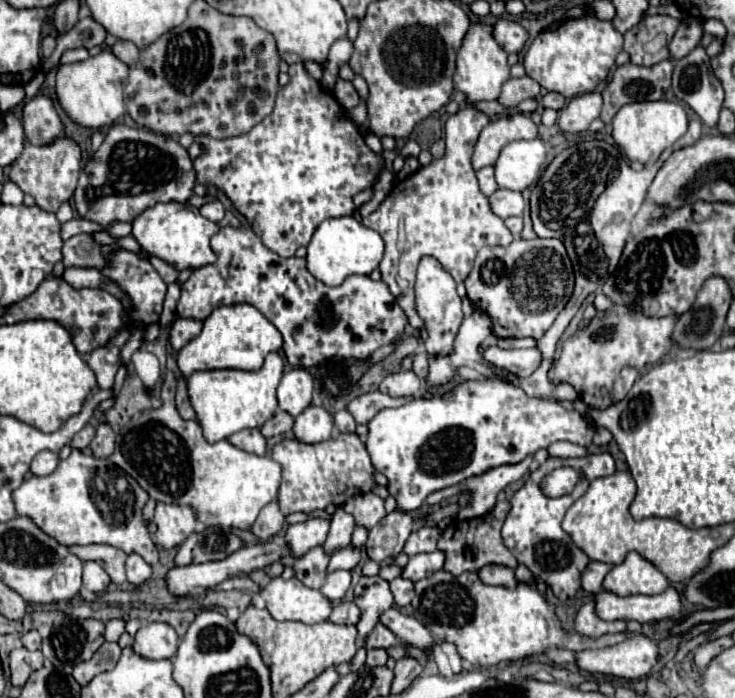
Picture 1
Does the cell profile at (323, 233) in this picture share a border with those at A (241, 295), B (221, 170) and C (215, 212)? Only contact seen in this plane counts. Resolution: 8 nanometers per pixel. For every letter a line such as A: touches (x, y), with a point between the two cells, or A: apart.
A: touches (328, 284)
B: touches (327, 219)
C: apart

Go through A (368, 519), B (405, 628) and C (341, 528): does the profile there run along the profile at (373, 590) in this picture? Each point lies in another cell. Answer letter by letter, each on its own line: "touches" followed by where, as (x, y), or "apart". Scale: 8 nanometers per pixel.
A: apart
B: touches (383, 612)
C: apart

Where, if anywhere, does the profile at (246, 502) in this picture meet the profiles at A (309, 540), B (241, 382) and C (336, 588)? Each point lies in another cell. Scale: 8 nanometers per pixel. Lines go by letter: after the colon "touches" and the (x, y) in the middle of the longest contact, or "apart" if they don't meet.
A: apart
B: touches (205, 437)
C: apart

